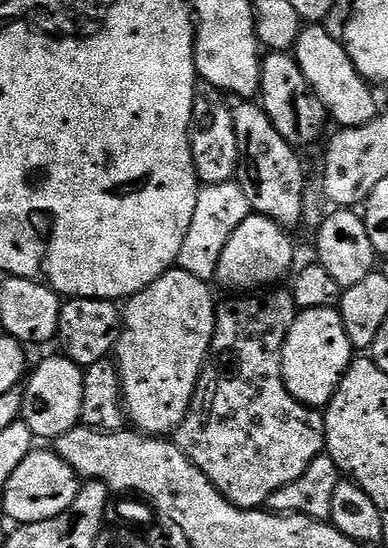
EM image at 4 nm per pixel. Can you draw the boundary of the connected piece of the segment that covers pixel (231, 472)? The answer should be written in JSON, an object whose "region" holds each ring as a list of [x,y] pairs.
{"region":[[[275,287],[270,291],[255,291],[250,295],[235,295],[232,296],[235,297],[232,301],[227,301],[224,305],[222,302],[216,308],[215,334],[211,340],[211,350],[207,352],[207,361],[203,364],[203,370],[199,376],[199,382],[195,388],[189,411],[173,434],[175,446],[213,482],[219,494],[222,497],[229,498],[234,505],[242,509],[258,509],[266,506],[269,495],[273,495],[273,491],[281,491],[281,487],[293,483],[293,479],[298,479],[301,476],[301,471],[305,471],[305,467],[309,467],[312,459],[324,452],[327,443],[327,432],[323,422],[324,414],[318,408],[302,405],[285,387],[285,379],[283,378],[283,344],[289,335],[289,327],[293,327],[297,310],[293,295],[286,288],[279,288],[283,287]]]}

